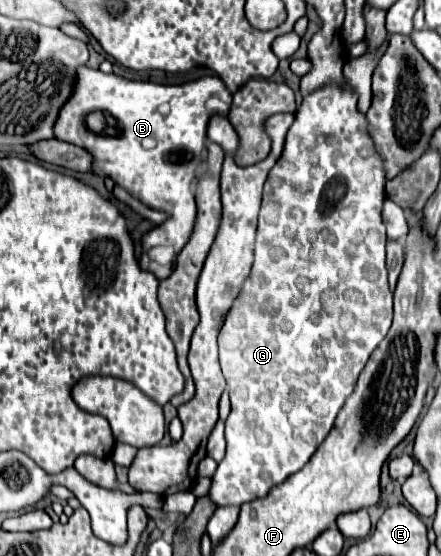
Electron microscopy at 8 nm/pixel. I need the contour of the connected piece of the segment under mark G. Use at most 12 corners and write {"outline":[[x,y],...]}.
{"outline":[[330,84],[218,334],[216,506],[298,472],[392,324],[384,168]]}

